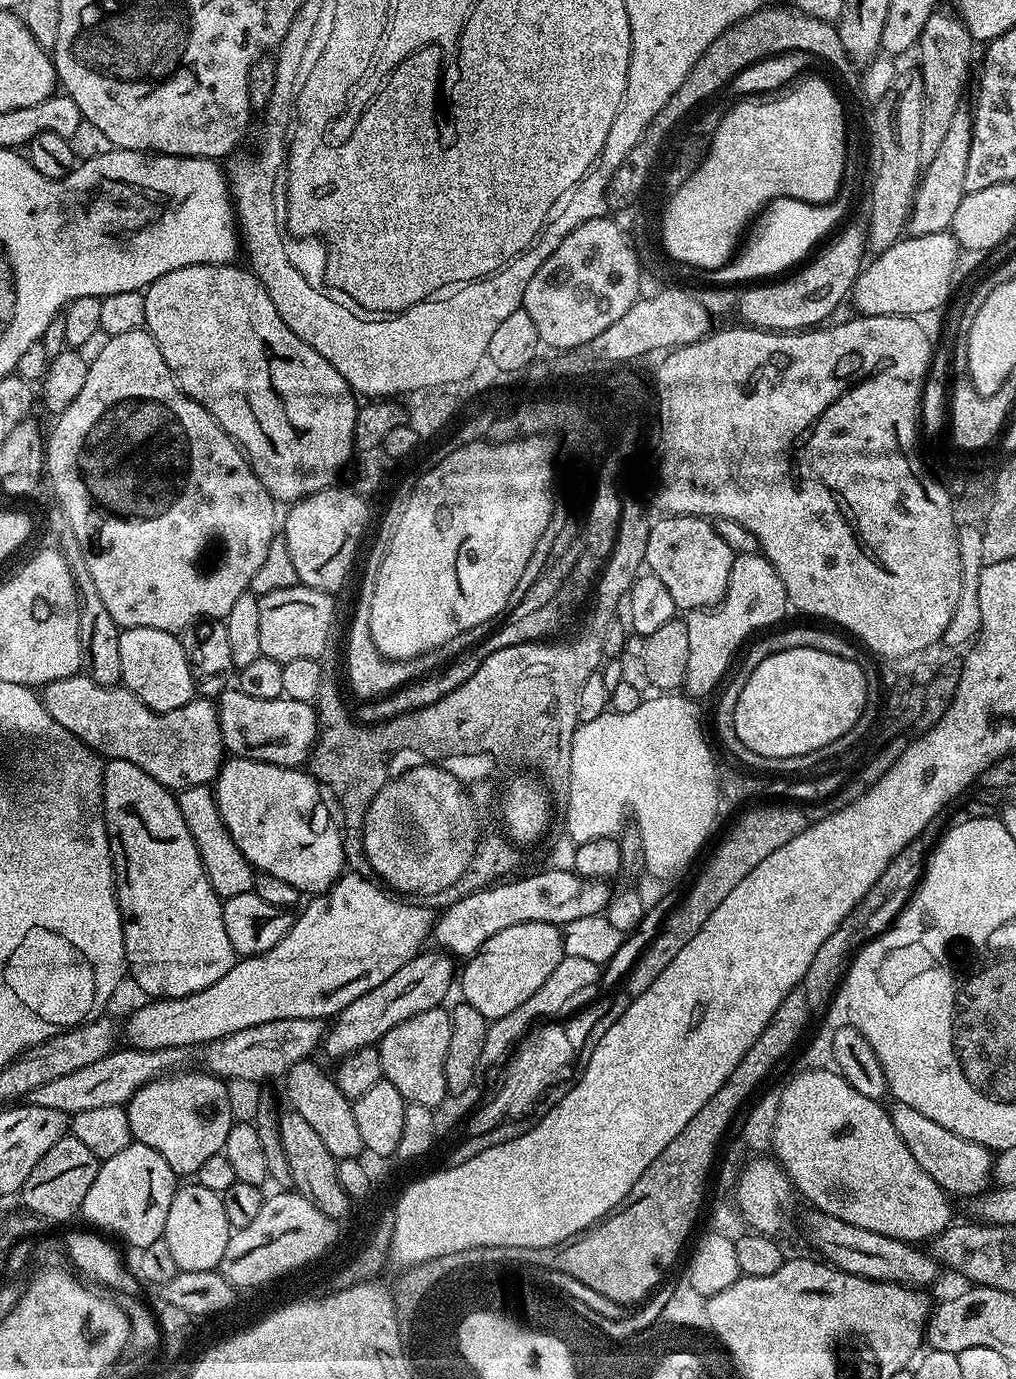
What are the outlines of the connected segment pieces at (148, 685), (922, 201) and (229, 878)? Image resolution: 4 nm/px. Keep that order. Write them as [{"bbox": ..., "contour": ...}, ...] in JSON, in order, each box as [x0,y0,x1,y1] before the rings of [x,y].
[{"bbox":[118,628,197,712],"contour":[[[126,628],[118,638],[120,679],[141,702],[155,712],[178,710],[197,695],[183,639],[177,633],[153,628]]]},{"bbox":[906,110,972,236],"contour":[[[961,110],[954,114],[950,130],[946,134],[934,162],[923,169],[922,177],[916,187],[916,197],[912,200],[912,214],[908,217],[906,229],[908,236],[938,234],[951,229],[954,214],[958,211],[958,202],[962,202],[966,186],[966,158],[970,158],[972,141],[972,112]]]},{"bbox":[177,785,256,900],"contour":[[[209,785],[181,789],[177,800],[187,829],[190,830],[191,837],[194,838],[195,845],[198,846],[199,857],[202,858],[202,864],[215,893],[225,900],[237,897],[240,893],[253,891],[256,881],[255,869],[237,849],[237,844],[225,830],[213,789]]]}]

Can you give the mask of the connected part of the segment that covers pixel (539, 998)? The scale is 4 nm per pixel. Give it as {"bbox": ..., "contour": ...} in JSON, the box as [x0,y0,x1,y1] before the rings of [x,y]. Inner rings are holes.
{"bbox":[478,955,601,1073],"contour":[[[565,955],[558,962],[558,966],[554,966],[553,973],[550,978],[546,978],[546,982],[538,990],[534,990],[534,994],[530,994],[530,998],[526,998],[526,1002],[522,1002],[522,1006],[518,1006],[518,1010],[514,1010],[510,1014],[506,1014],[502,1018],[491,1021],[486,1030],[486,1038],[482,1042],[482,1054],[478,1058],[478,1069],[481,1073],[488,1072],[495,1064],[503,1065],[505,1061],[513,1055],[514,1049],[528,1035],[530,1029],[537,1022],[548,1022],[556,1016],[579,992],[584,992],[587,988],[592,988],[601,983],[601,965],[590,962],[589,959],[570,957]]]}

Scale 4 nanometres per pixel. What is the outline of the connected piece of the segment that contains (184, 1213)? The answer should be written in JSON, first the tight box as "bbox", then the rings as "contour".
{"bbox":[163,1182,234,1272],"contour":[[[188,1182],[177,1187],[170,1202],[170,1214],[166,1214],[163,1240],[170,1246],[177,1269],[182,1272],[190,1270],[216,1270],[226,1254],[226,1242],[232,1239],[234,1229],[226,1222],[226,1210],[222,1210],[221,1193],[206,1190],[206,1186]]]}

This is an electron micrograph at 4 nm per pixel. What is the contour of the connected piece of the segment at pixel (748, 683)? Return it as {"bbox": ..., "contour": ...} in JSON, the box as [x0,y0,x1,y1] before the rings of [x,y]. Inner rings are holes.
{"bbox":[732,648,868,760],"contour":[[[791,648],[778,654],[770,654],[758,662],[758,670],[739,685],[740,693],[734,696],[736,709],[732,715],[732,728],[738,730],[738,738],[757,758],[768,760],[792,760],[795,756],[808,756],[820,752],[832,743],[843,741],[847,732],[857,727],[860,715],[868,708],[867,682],[857,661],[838,658],[838,654],[826,654],[821,650]]]}

